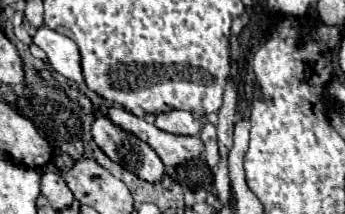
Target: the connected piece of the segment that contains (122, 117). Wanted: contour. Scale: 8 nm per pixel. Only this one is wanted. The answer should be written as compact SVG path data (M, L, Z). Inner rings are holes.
M110 107L108 117L112 117L112 121L122 129L132 131L136 137L146 141L158 153L166 167L186 165L188 161L198 159L204 151L204 143L200 137L182 137L166 133L162 129L156 129L156 125L150 125L144 119L124 111L122 107Z

